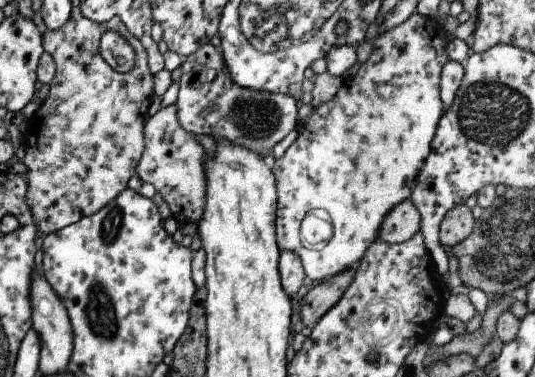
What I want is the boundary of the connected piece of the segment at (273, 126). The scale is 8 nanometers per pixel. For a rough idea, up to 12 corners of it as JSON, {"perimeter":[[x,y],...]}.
{"perimeter":[[205,44],[180,63],[179,125],[271,159],[296,126],[289,95],[237,85]]}

